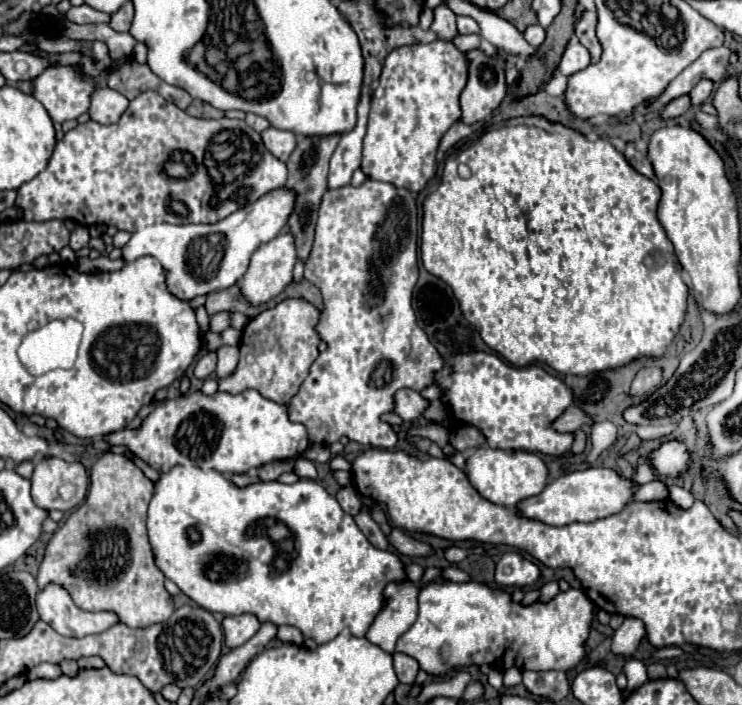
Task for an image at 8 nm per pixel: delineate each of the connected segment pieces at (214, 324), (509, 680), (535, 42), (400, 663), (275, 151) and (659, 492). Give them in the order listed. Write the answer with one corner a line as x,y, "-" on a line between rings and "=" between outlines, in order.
220,311
220,313
216,313
216,315
212,315
212,319
210,319
210,331
222,331
222,329
228,329
230,327
230,317
232,317
232,313
228,313
228,311
=
511,667
504,671
504,675
506,676
506,680
504,680
503,677
503,686
505,688
514,687
522,682
522,673
515,667
=
530,25
530,27
526,27
526,31
524,31
524,39
526,39
534,49
538,49
540,43
544,41
544,29
542,29
540,25
=
394,653
394,671
400,679
400,683
406,683
406,685
412,685
414,679
416,679
416,673
418,673
418,661
412,659
410,655
404,655
404,653
=
268,127
266,131
262,131
262,141
264,141
266,149
282,161
286,161
296,147
294,133
292,131
282,131
282,129
276,129
276,127
=
660,481
640,485
634,493
634,501
658,501
658,499
666,499
666,497
668,497
668,489

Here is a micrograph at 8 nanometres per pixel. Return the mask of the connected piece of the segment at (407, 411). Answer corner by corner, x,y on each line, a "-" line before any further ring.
400,389
394,393
394,413
398,413
404,421
414,421
426,407
426,399
420,397
414,389

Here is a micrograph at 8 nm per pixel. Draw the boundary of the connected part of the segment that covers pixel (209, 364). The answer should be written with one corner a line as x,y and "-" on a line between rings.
204,353
198,361
196,361
196,365
194,365
194,375
198,377
198,379
206,379
206,377
210,377
212,373
214,373
214,369
216,369
216,353

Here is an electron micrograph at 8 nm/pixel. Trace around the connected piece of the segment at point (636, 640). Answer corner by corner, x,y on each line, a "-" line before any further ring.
626,617
624,623
620,625
620,629
612,637
612,653
620,655
624,659
632,657
644,635
646,635
646,631
642,627
642,621
634,619
634,617

